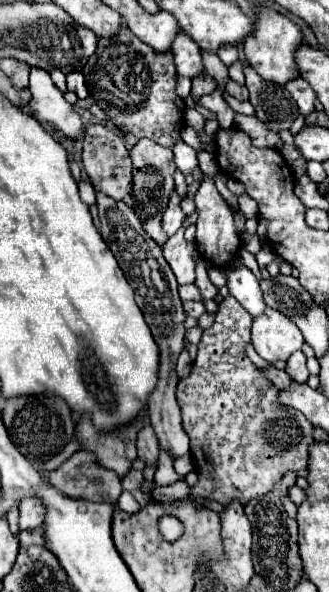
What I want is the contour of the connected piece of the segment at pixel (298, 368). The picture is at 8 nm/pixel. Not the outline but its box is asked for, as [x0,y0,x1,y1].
[285,351,309,383]

